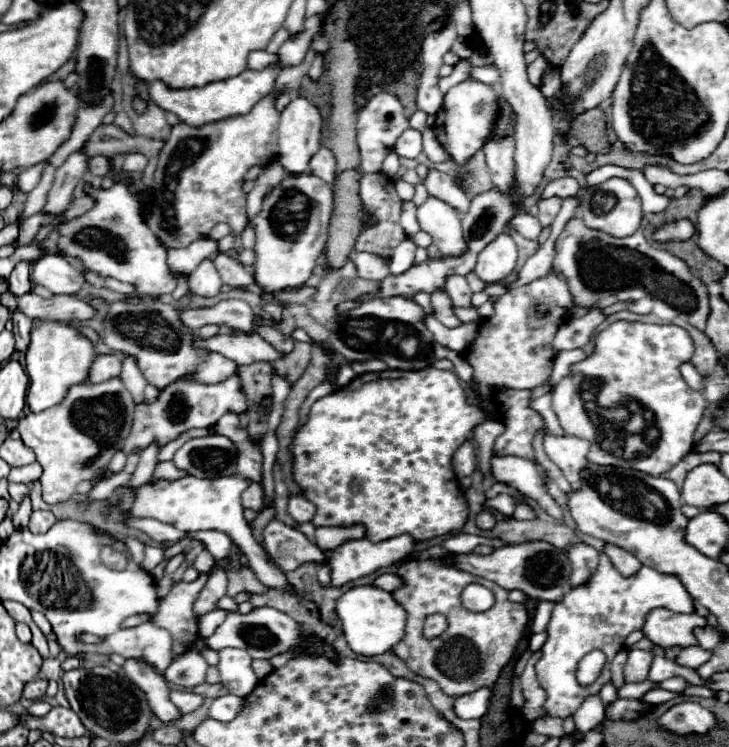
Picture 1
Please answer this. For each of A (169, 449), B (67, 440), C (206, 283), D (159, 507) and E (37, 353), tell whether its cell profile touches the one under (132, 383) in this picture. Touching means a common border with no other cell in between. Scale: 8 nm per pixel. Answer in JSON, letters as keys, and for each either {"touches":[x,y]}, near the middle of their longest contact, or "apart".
{"A":"apart","B":{"touches":[127,390]},"C":"apart","D":"apart","E":"apart"}

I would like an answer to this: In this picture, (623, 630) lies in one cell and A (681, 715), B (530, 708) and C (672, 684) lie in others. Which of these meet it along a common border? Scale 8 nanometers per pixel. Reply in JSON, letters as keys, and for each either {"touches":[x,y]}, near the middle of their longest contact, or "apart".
{"A":"apart","B":{"touches":[539,683]},"C":"apart"}

